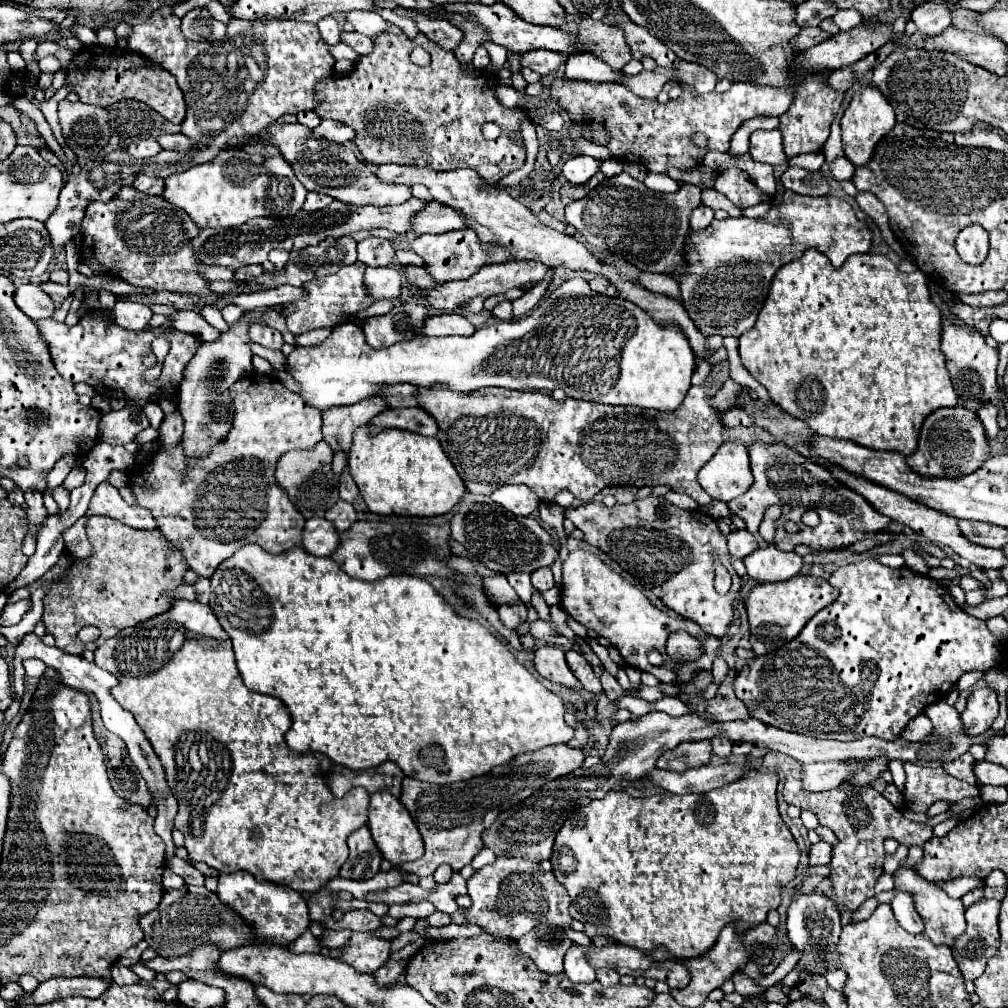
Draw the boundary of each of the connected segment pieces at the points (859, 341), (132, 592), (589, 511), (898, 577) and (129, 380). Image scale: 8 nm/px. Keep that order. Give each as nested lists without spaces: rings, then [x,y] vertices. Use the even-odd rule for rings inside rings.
[[[807,249],[803,257],[797,261],[791,261],[775,273],[775,281],[771,281],[771,289],[767,295],[767,301],[763,303],[763,309],[759,311],[755,327],[751,327],[747,333],[739,337],[739,357],[743,367],[769,391],[775,405],[779,405],[785,413],[805,421],[815,433],[837,437],[837,439],[849,439],[859,445],[881,449],[881,451],[901,451],[903,455],[911,455],[917,447],[917,437],[923,419],[933,413],[939,407],[953,407],[957,403],[957,395],[953,391],[945,357],[941,347],[941,331],[943,331],[943,317],[941,311],[933,305],[929,289],[927,289],[927,277],[917,270],[913,273],[901,273],[893,261],[889,261],[885,255],[851,255],[839,269],[835,269],[823,253],[817,249]]]
[[[91,515],[87,521],[87,537],[93,545],[93,557],[89,561],[75,561],[65,583],[51,589],[43,599],[47,633],[55,637],[55,647],[71,655],[97,649],[121,629],[163,613],[173,601],[173,597],[165,597],[163,593],[181,585],[183,573],[187,571],[183,557],[159,531],[141,533],[111,517]],[[85,625],[99,627],[101,637],[93,643],[79,641],[77,631]]]
[[[645,497],[629,505],[617,503],[613,507],[607,507],[601,501],[589,501],[581,507],[565,509],[563,515],[585,533],[587,543],[603,549],[627,573],[637,577],[645,589],[653,591],[669,609],[695,621],[707,635],[719,639],[725,635],[733,619],[733,603],[739,595],[741,579],[731,567],[725,535],[719,531],[711,515],[679,509],[665,497]],[[713,549],[719,553],[721,563],[733,579],[727,595],[719,595],[713,587]]]
[[[865,559],[861,563],[853,563],[853,565],[845,565],[839,567],[831,577],[829,583],[833,587],[839,589],[839,597],[827,607],[821,609],[819,615],[815,615],[805,627],[803,633],[799,633],[799,637],[795,637],[795,641],[789,641],[787,645],[783,645],[781,649],[777,649],[775,653],[767,653],[763,657],[757,657],[755,661],[747,663],[743,667],[743,671],[735,677],[735,695],[745,701],[751,717],[785,729],[785,731],[795,731],[795,733],[803,733],[803,735],[811,735],[815,739],[839,739],[839,741],[853,741],[853,739],[861,739],[867,735],[885,739],[885,741],[897,741],[901,739],[901,731],[907,727],[907,721],[915,719],[919,713],[923,713],[923,709],[931,703],[937,703],[941,699],[947,697],[947,693],[953,689],[953,685],[959,681],[959,677],[963,673],[969,671],[987,671],[991,667],[997,667],[1003,659],[1003,649],[1001,649],[1001,641],[987,629],[985,621],[971,617],[969,613],[965,613],[961,607],[955,605],[953,597],[949,595],[949,591],[945,587],[941,587],[935,579],[925,577],[925,575],[915,575],[909,569],[891,569],[887,565],[881,565],[877,559]]]
[[[87,311],[73,327],[49,317],[37,321],[37,329],[43,341],[47,343],[55,369],[61,373],[61,377],[71,383],[83,381],[91,385],[95,393],[105,399],[145,399],[145,401],[177,399],[179,385],[183,381],[183,369],[187,367],[187,363],[191,361],[199,345],[203,343],[197,335],[181,333],[177,329],[167,329],[165,335],[171,341],[171,349],[161,363],[163,373],[157,383],[147,385],[141,381],[143,371],[159,363],[155,359],[155,353],[151,351],[151,339],[155,335],[155,329],[143,329],[143,331],[123,329],[115,325],[109,311]]]

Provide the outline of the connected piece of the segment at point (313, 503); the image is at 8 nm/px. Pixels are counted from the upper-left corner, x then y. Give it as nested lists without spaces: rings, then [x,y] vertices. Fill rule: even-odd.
[[[319,441],[313,449],[287,451],[277,461],[275,481],[277,481],[279,487],[283,487],[283,491],[291,499],[291,503],[299,509],[299,513],[305,519],[323,517],[325,511],[331,509],[339,501],[339,485],[337,485],[333,467],[331,467],[331,459],[333,459],[331,447],[325,441]]]

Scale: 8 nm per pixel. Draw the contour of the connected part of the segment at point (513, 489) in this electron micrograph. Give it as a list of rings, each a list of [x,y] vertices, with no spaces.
[[[503,485],[495,489],[495,493],[491,493],[491,499],[501,507],[509,509],[511,513],[525,515],[525,517],[531,515],[539,505],[535,493],[525,485]]]

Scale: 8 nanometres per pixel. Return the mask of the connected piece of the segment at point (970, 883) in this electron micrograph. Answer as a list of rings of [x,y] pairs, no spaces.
[[[959,877],[959,879],[953,879],[953,881],[941,881],[937,883],[939,887],[943,887],[949,895],[953,897],[963,897],[967,891],[975,889],[975,887],[983,887],[983,881],[979,879],[973,879],[973,877]]]

